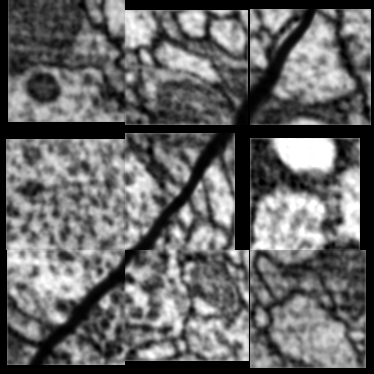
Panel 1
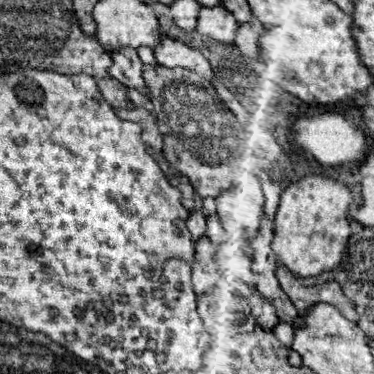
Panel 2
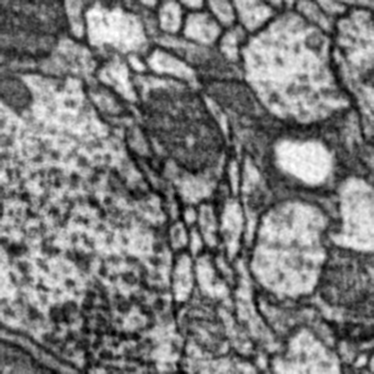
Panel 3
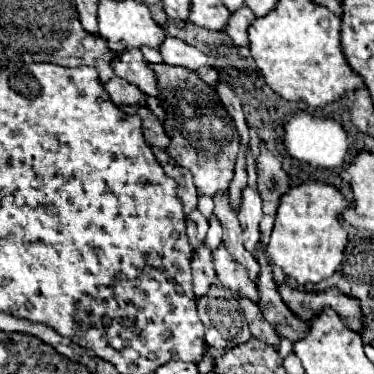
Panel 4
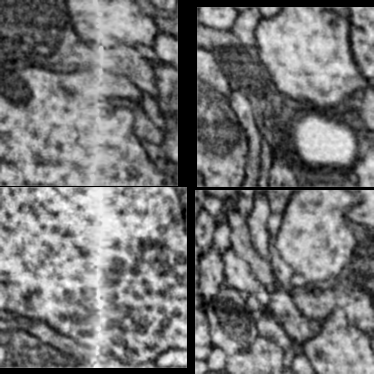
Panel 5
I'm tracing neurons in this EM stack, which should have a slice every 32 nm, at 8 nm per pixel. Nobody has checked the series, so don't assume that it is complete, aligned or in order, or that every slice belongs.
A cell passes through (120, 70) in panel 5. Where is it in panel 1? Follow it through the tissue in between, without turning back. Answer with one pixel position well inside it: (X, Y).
(126, 70)

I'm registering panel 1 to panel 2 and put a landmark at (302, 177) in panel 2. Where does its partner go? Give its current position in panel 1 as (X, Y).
(272, 186)

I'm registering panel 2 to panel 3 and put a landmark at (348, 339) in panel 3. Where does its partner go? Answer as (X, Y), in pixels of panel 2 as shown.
(373, 316)

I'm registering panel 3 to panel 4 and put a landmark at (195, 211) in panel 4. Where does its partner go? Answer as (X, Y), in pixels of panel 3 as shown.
(178, 225)

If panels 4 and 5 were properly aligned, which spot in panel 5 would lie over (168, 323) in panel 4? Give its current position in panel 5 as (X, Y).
(167, 311)

